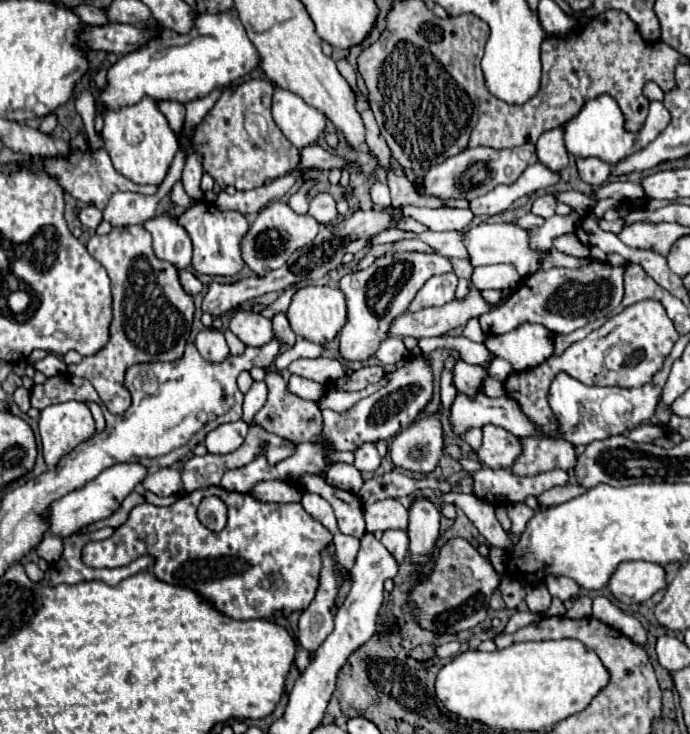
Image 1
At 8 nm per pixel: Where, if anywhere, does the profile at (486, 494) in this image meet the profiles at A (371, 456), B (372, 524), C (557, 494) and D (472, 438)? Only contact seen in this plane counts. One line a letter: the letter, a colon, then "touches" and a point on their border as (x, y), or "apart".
A: apart
B: apart
C: touches (552, 487)
D: apart

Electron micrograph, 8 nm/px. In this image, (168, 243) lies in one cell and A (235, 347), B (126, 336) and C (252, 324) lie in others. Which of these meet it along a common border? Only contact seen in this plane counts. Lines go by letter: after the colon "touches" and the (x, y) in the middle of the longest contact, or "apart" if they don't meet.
A: apart
B: touches (155, 253)
C: apart

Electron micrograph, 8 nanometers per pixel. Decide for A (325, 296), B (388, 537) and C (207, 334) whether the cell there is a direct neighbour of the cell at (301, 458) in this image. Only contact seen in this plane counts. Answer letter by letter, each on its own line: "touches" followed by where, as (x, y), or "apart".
A: apart
B: apart
C: apart

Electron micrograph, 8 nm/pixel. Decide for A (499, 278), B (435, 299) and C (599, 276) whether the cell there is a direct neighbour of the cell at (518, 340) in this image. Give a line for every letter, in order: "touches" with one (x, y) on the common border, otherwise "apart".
A: apart
B: apart
C: touches (524, 323)

